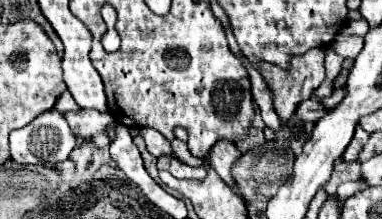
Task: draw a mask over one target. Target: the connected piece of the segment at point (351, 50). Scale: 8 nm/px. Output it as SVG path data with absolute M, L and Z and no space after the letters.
M339 33L335 36L331 46L341 57L355 59L359 55L359 51L363 48L363 38L358 36L345 36Z

